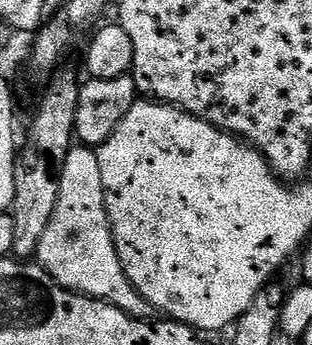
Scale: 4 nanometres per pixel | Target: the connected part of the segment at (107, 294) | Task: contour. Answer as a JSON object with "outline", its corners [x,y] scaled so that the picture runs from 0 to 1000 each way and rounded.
{"outline":[[[237,420],[208,458],[183,603],[115,730],[122,762],[196,829],[266,858],[295,858],[375,887],[417,916],[468,919],[487,887],[420,826],[381,757],[359,690],[356,646],[337,597],[337,551],[308,438],[276,420]]]}

